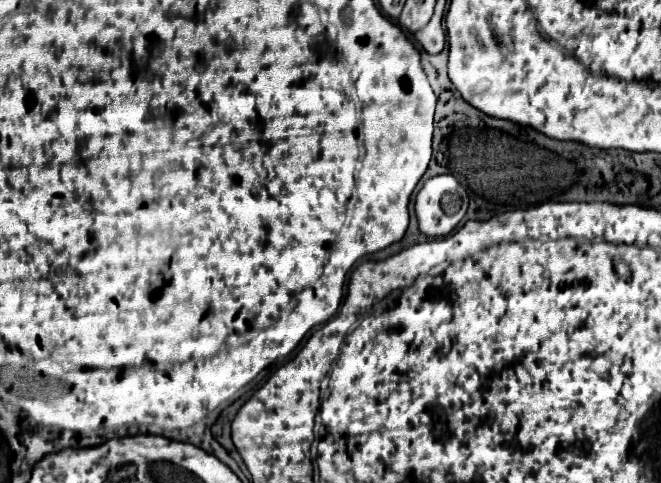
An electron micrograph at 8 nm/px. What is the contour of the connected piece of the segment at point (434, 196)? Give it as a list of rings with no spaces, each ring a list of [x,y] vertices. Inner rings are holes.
[[[448,174],[424,182],[416,196],[416,216],[420,230],[430,238],[448,236],[468,210],[466,188]],[[450,194],[450,200],[446,198]]]

